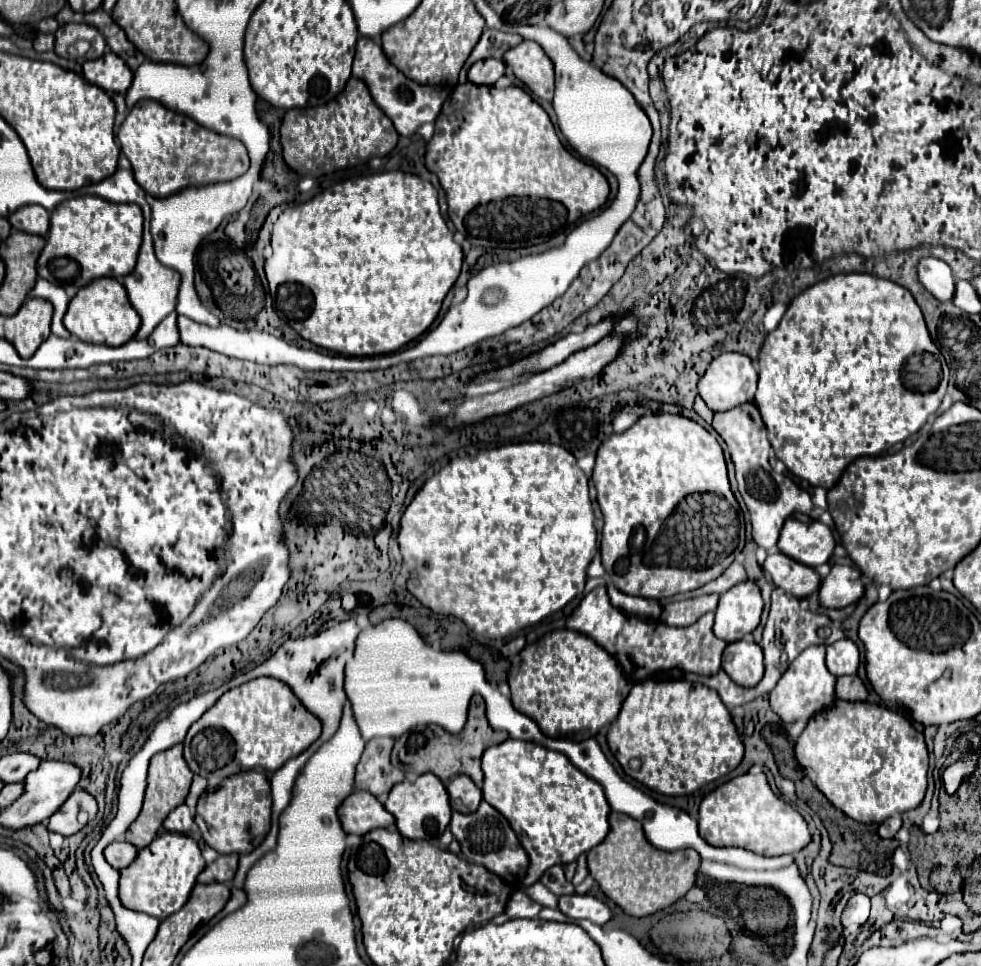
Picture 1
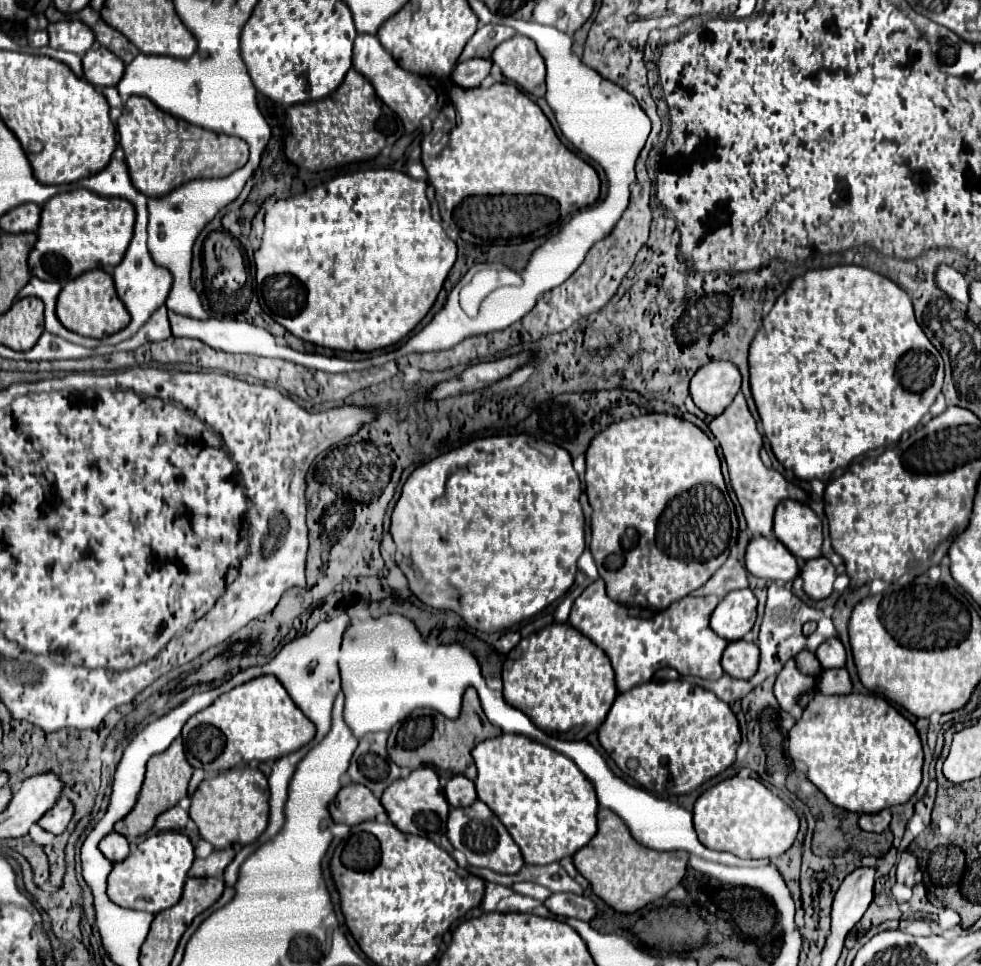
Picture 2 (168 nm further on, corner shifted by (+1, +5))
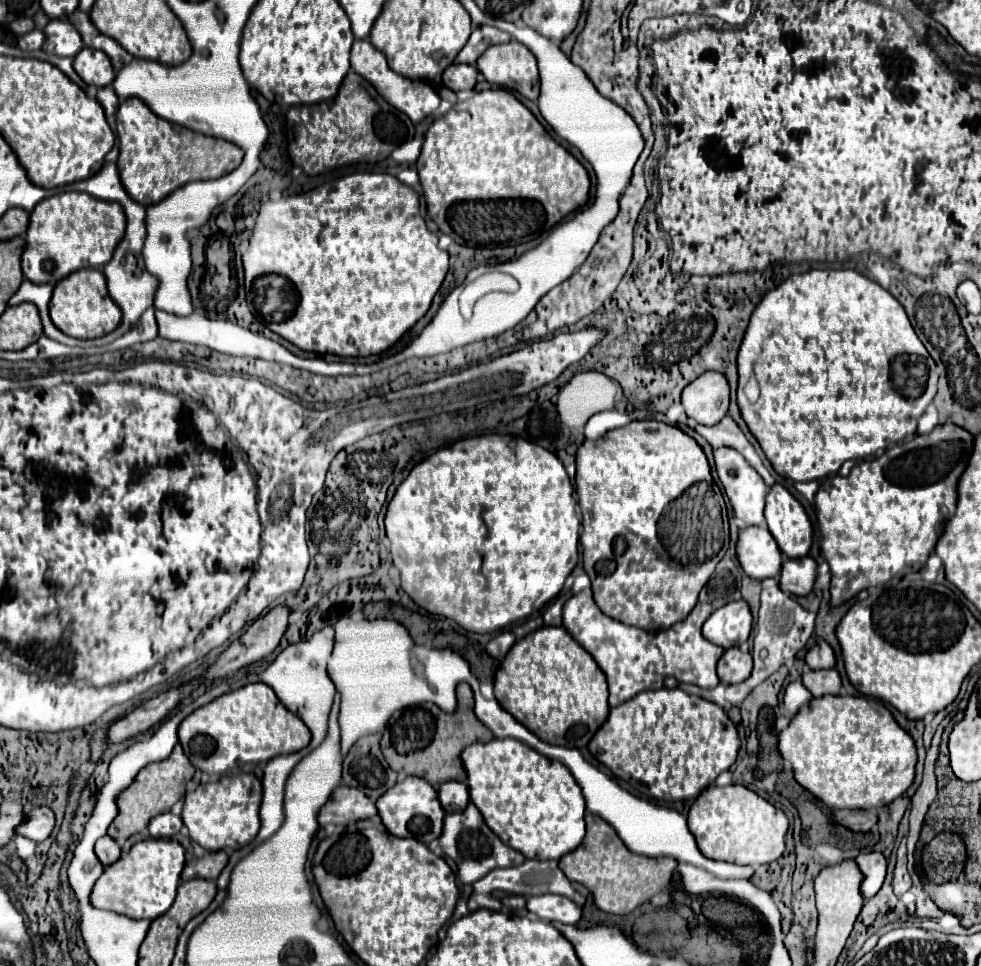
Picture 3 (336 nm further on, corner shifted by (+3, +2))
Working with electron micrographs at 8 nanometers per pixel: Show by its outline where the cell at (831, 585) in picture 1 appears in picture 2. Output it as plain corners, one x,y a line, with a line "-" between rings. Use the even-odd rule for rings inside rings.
817,557
801,565
799,577
803,579
803,591
811,599
825,599
833,591
833,581
837,573
835,573
835,567
829,563
829,559

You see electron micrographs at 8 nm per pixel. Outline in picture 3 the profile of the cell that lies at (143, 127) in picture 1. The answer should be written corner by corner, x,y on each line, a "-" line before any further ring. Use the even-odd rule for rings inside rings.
127,98
117,112
117,138
119,138
119,160
117,168
121,182
129,196
143,206
157,204
173,190
193,180
213,180
233,172
241,160
243,150
227,140
211,138
193,132
185,126
167,122
153,114
147,104
139,98

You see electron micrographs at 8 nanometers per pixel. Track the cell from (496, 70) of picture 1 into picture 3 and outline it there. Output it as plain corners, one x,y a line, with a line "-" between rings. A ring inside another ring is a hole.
451,64
443,72
443,86
459,92
459,90
471,90
477,84
479,70
471,64

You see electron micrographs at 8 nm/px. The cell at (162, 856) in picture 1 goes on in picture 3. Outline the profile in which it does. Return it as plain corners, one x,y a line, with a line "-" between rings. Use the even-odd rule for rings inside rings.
151,838
137,842
115,864
107,866
91,892
91,904
101,910
125,914
129,918
155,920
167,912
175,900
179,876
185,868
185,848
177,840

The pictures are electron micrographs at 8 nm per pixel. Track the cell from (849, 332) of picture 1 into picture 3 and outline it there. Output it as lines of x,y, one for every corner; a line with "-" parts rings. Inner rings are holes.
811,270
805,274
795,274
787,278
781,286
767,292
759,306
755,308
749,328
745,332
745,338
739,348
737,356
739,364
739,390
737,390
737,402
741,408
741,414
759,440
767,460
771,462
773,470
783,476
791,478
795,482
809,482
809,480
821,480
827,474
833,474
841,468
845,460
865,458
877,453
877,450
886,450
889,442
899,442
907,436
913,436
917,430
917,420
923,416
925,408
931,404
935,392
937,392
937,364
921,344
921,340
915,336
915,330
905,314
905,308
895,300
885,288
879,288
877,282
869,280
867,276
861,276
855,270
-
755,378
759,382
759,400
751,402
745,396
745,384

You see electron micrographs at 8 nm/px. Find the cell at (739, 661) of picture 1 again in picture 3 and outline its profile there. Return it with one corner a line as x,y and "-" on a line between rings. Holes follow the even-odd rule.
739,646
727,648
717,662
717,674
725,684
737,684
751,676
753,658
749,652
743,652

